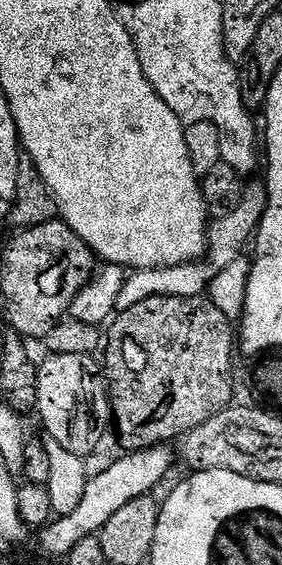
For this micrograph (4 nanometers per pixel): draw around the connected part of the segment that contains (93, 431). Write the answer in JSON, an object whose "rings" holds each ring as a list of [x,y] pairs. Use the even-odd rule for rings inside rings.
{"rings":[[[85,354],[48,355],[44,364],[38,365],[37,413],[43,419],[46,435],[61,442],[69,454],[84,458],[103,440],[107,424],[112,423],[111,397],[108,385],[101,375],[101,364],[95,356]]]}

